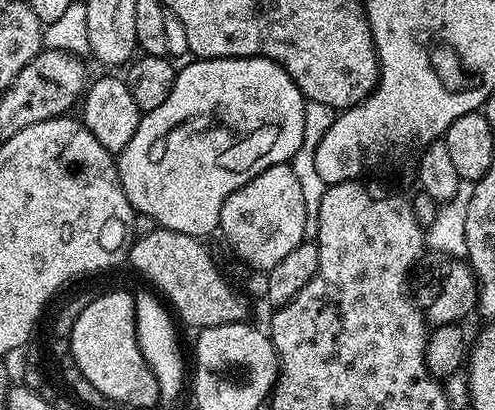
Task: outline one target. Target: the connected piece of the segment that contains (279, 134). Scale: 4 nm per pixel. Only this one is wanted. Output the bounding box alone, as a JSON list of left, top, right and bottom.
[117,58,307,240]

